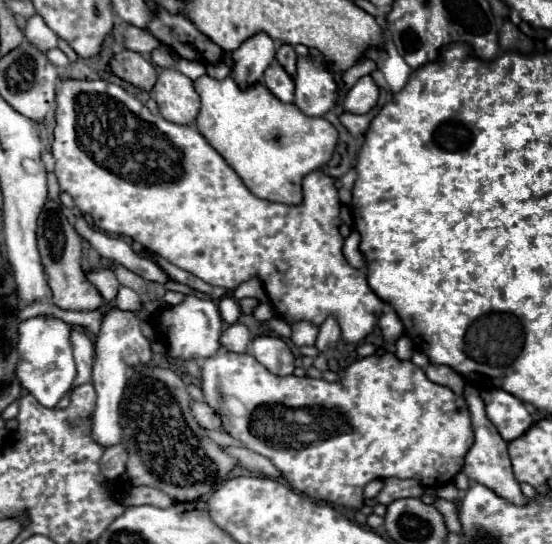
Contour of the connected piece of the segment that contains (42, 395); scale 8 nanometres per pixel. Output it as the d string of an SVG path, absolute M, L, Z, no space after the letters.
M28 318L18 324L18 354L20 360L16 364L16 376L42 406L54 408L58 400L70 390L74 378L76 378L76 368L74 368L74 358L72 358L72 346L68 340L68 324L58 320L58 318Z

